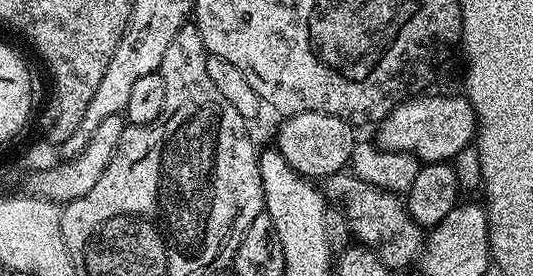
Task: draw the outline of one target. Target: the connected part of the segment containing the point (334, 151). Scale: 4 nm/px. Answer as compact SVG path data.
M324 112L289 114L281 121L283 123L276 135L276 148L297 173L311 179L325 179L341 172L349 164L351 152L356 144L355 130L349 122Z

